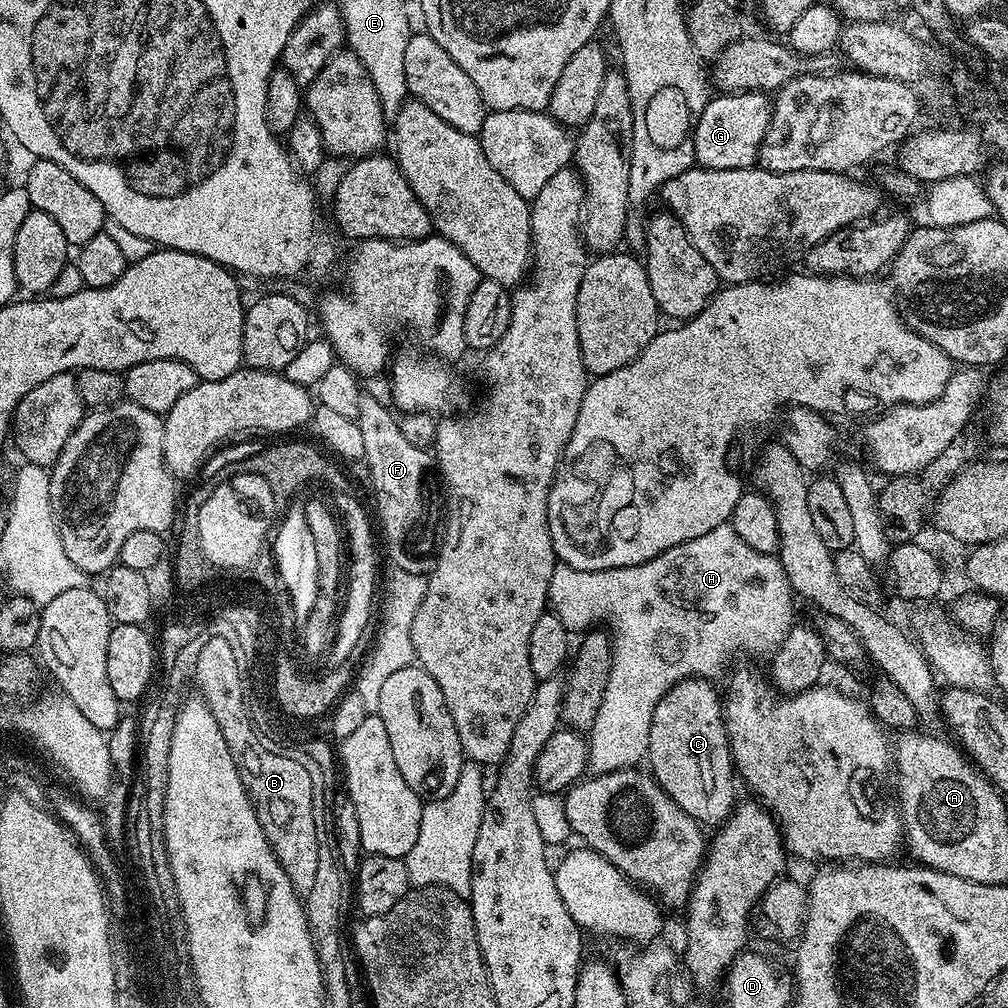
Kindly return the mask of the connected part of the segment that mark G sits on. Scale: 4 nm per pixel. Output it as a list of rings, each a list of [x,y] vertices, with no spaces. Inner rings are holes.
[[[737,92],[716,94],[712,101],[705,103],[694,122],[691,147],[699,167],[714,170],[751,168],[757,163],[760,143],[772,117],[769,97],[762,92]]]

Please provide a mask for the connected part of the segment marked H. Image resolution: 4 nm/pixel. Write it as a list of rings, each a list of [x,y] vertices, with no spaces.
[[[730,526],[715,528],[699,536],[696,540],[690,540],[679,548],[671,548],[670,551],[663,552],[660,556],[655,556],[650,562],[639,564],[633,568],[615,568],[609,572],[579,572],[573,568],[557,567],[548,587],[548,604],[551,611],[572,634],[580,631],[580,633],[583,633],[585,630],[603,626],[610,633],[610,643],[612,645],[612,665],[610,666],[606,690],[602,698],[602,706],[598,706],[598,718],[594,718],[594,726],[586,736],[589,769],[596,774],[635,769],[635,764],[647,757],[648,739],[650,738],[650,726],[654,718],[654,710],[665,694],[672,691],[681,682],[684,682],[680,680],[686,679],[687,676],[696,675],[702,676],[701,678],[717,678],[716,676],[720,676],[724,672],[724,663],[727,660],[734,659],[739,652],[749,652],[752,656],[764,656],[766,654],[768,656],[774,653],[793,628],[792,600],[794,601],[794,593],[780,564],[771,555],[760,555],[748,548],[739,539],[733,527]]]

